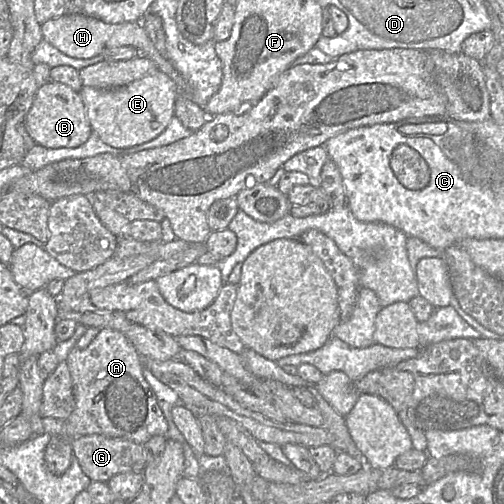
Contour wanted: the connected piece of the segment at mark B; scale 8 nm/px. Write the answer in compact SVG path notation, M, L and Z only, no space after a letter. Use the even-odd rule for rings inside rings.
M48 81L35 93L24 125L35 144L45 148L76 148L92 133L80 94L66 84Z

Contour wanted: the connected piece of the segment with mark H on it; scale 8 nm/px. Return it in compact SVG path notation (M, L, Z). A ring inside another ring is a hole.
M82 14L63 15L41 24L42 39L57 48L63 54L77 59L89 59L100 55L104 50L121 46L135 48L139 55L152 57L156 48L148 38L142 22L124 22L108 24L96 18Z

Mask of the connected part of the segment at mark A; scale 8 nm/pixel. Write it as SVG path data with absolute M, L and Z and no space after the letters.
M99 328L98 334L85 349L74 347L69 352L66 363L73 383L74 410L64 421L61 436L71 441L85 435L101 434L143 445L153 436L167 435L169 426L154 391L143 375L142 357L124 333Z

